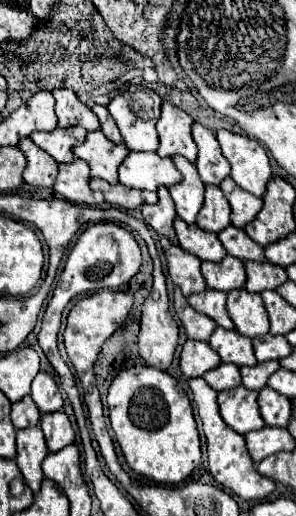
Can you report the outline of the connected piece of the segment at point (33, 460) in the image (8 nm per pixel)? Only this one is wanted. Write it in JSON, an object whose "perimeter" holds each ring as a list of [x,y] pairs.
{"perimeter":[[[30,427],[30,429],[20,429],[16,437],[18,445],[18,455],[16,463],[28,483],[28,487],[38,493],[44,473],[42,473],[42,461],[48,455],[48,447],[44,441],[44,433],[40,427]]]}

